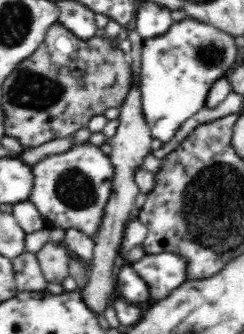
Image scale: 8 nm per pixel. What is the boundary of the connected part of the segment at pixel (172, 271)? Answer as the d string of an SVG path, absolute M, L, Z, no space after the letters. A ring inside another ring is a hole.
M146 253L128 265L146 283L148 297L154 301L165 299L186 281L185 258L172 253Z

